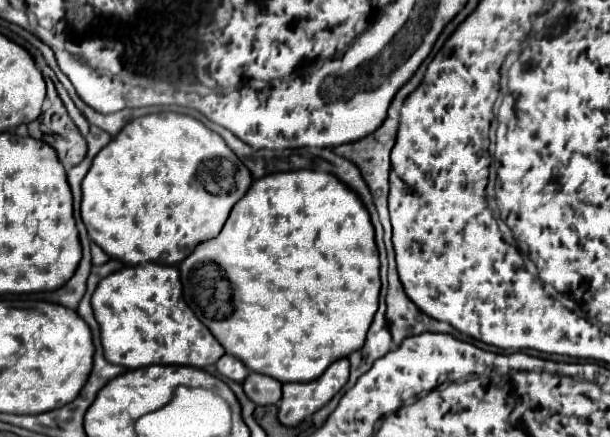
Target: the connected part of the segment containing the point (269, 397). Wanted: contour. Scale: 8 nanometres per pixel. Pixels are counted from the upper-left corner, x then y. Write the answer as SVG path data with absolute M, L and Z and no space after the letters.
M251 373L245 381L243 381L245 393L251 401L255 401L257 405L275 405L277 401L281 401L281 383L275 381L273 377L261 375L261 373Z

